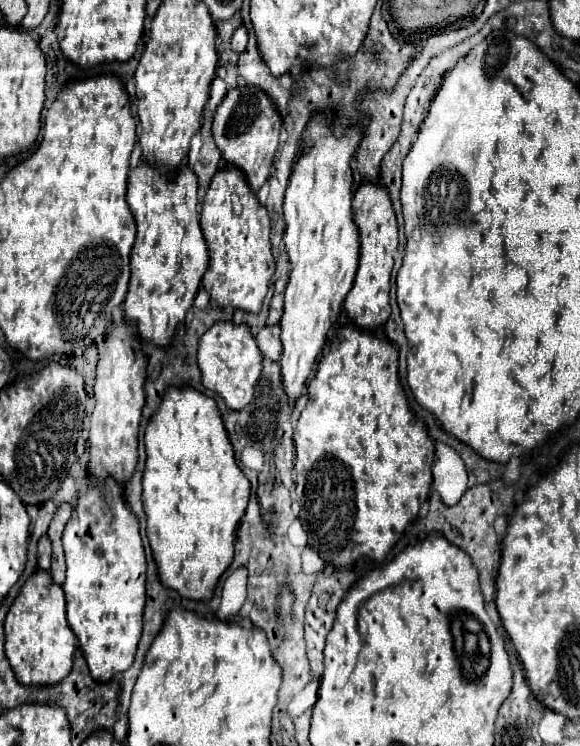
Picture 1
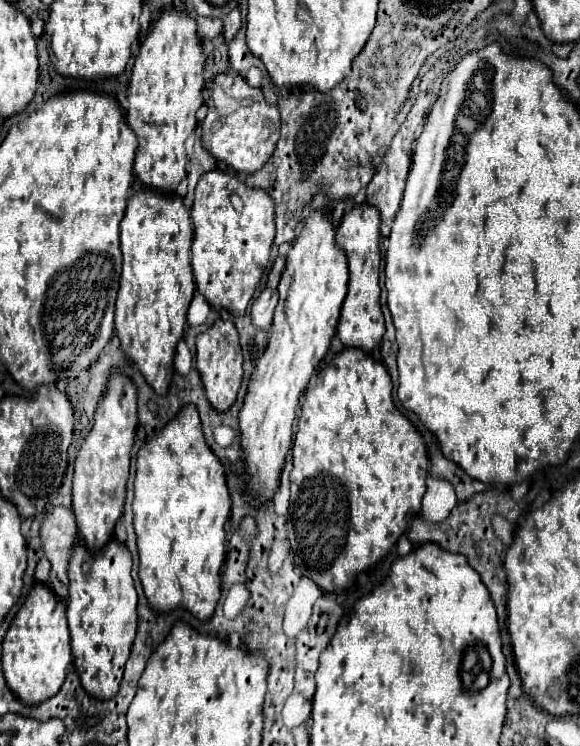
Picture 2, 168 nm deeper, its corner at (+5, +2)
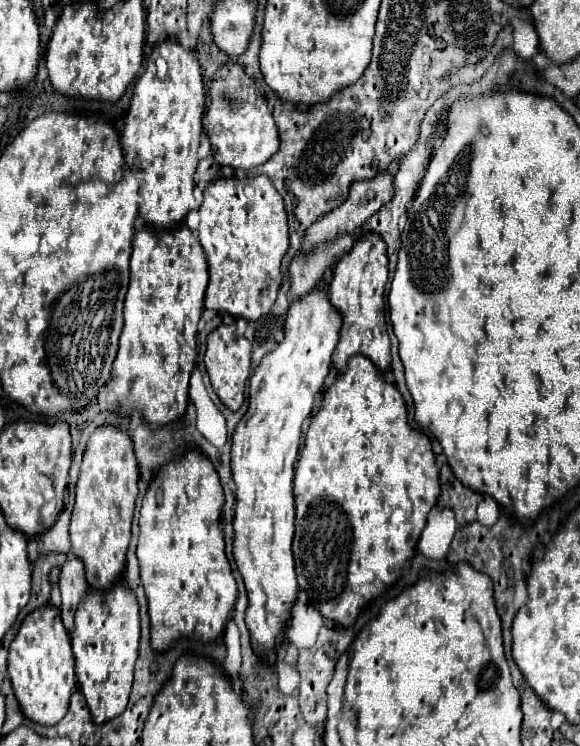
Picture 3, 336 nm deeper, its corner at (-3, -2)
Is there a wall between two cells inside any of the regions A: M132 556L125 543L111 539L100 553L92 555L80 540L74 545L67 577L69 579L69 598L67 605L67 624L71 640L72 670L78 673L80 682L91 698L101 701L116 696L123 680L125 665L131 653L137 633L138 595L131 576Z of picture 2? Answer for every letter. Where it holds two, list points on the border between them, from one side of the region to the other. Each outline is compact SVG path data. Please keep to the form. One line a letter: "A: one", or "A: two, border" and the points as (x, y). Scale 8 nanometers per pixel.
A: one

